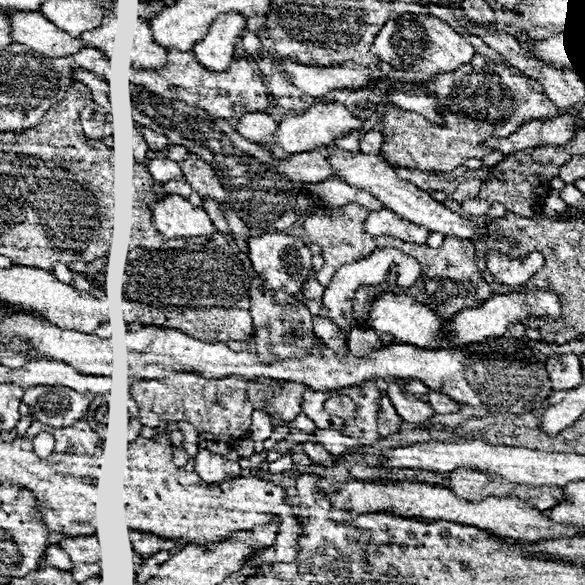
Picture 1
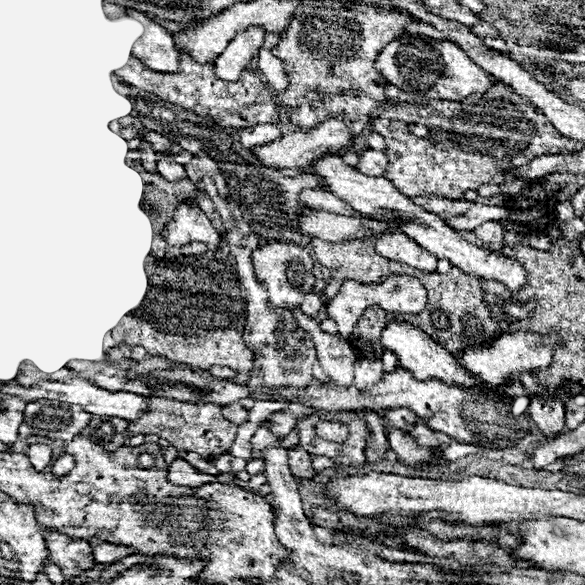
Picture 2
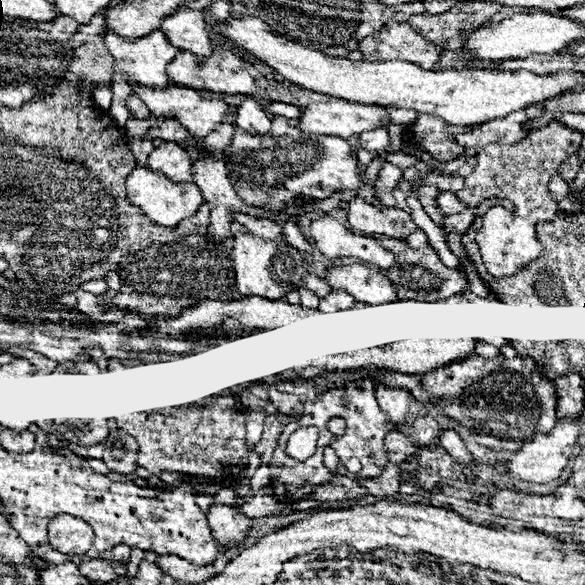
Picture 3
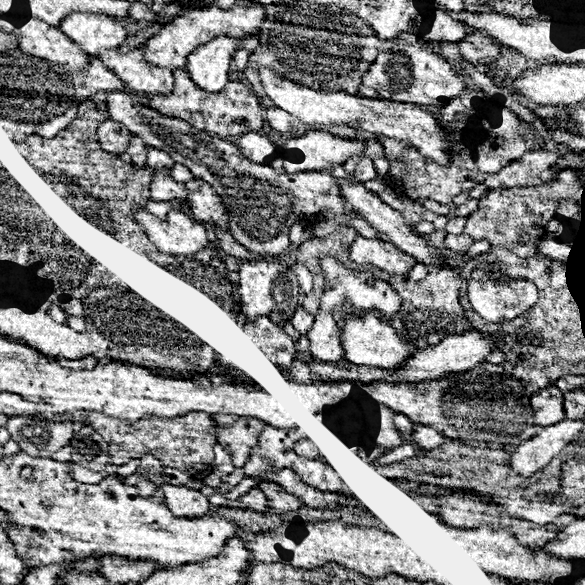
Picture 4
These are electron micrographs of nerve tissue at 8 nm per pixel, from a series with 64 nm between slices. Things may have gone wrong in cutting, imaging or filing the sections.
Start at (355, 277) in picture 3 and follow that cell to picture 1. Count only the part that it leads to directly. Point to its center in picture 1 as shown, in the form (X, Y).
(410, 322)

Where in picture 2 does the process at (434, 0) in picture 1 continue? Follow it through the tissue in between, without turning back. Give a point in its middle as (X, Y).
(439, 0)

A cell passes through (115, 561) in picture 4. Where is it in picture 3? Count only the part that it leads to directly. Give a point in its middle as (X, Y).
(185, 572)

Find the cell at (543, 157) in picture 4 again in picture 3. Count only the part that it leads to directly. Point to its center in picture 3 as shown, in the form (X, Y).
(509, 130)

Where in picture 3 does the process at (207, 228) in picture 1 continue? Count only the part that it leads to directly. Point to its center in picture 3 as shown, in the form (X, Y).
(169, 205)

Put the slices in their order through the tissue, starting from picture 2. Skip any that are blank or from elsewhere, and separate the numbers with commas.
2, 1, 4, 3

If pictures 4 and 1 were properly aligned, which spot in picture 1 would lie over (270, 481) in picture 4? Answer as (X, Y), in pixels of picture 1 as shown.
(308, 444)

